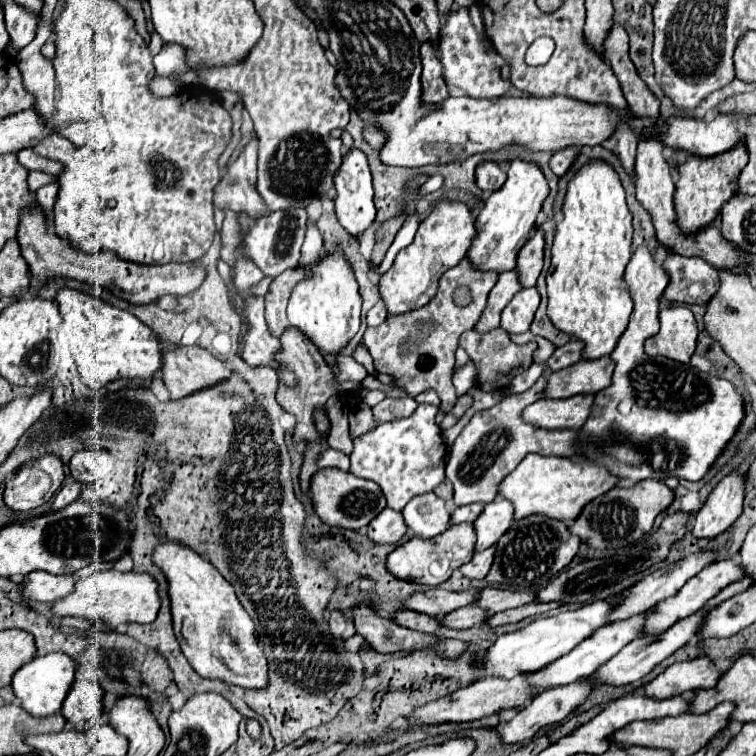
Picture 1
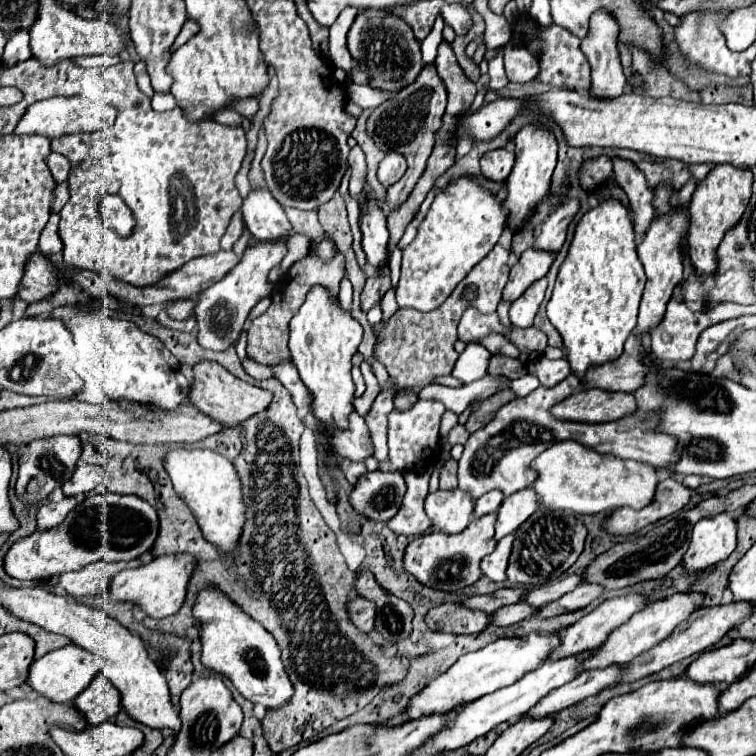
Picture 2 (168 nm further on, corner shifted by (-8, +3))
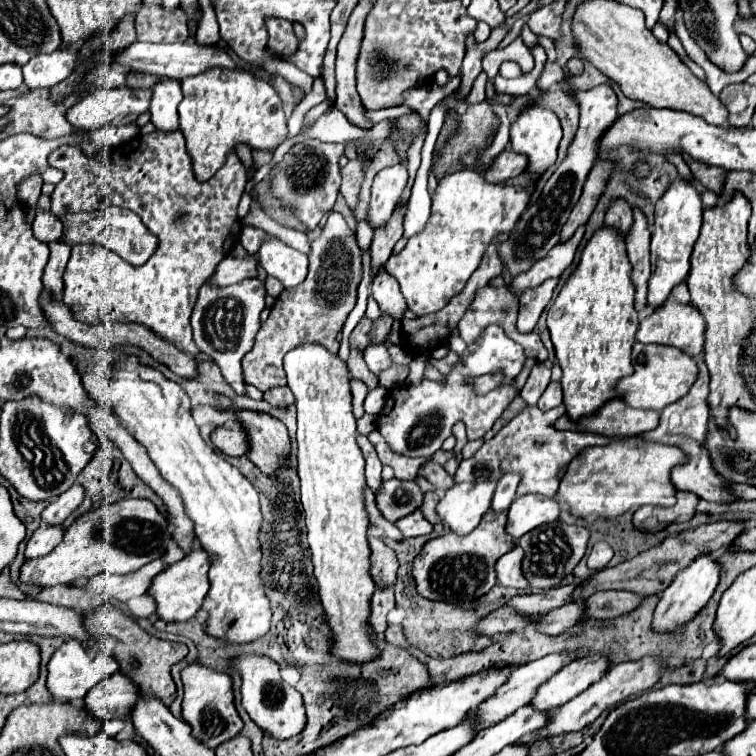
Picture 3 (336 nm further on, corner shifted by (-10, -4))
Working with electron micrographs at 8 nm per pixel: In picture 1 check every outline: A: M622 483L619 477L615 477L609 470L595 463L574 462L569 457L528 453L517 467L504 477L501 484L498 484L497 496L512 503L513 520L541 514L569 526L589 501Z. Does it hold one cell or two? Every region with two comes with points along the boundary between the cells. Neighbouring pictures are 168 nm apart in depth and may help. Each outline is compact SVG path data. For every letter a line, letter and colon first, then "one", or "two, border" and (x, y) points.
A: one

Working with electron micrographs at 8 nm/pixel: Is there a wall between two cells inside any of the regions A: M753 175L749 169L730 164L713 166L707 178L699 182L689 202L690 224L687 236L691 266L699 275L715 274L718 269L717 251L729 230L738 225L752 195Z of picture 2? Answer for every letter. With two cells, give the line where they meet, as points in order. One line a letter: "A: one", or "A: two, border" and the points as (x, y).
A: one

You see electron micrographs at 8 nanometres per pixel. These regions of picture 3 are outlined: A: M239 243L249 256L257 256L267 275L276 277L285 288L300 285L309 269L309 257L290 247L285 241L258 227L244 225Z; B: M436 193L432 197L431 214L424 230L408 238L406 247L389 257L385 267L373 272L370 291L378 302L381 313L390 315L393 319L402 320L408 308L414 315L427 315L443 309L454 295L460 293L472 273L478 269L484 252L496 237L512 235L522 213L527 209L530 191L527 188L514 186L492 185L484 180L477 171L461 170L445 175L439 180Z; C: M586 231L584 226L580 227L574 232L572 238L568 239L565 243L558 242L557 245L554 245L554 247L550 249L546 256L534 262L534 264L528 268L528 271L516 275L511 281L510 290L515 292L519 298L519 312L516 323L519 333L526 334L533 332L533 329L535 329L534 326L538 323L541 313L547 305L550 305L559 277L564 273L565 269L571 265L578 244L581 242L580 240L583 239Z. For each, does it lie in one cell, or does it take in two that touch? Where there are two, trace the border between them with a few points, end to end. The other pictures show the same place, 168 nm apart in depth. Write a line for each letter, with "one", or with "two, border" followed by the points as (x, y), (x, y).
A: two, border (269, 233), (269, 236), (259, 245), (256, 255)
B: two, border (385, 267), (397, 280), (399, 290), (407, 307)
C: two, border (558, 278), (549, 277), (536, 286), (526, 288), (518, 295)

